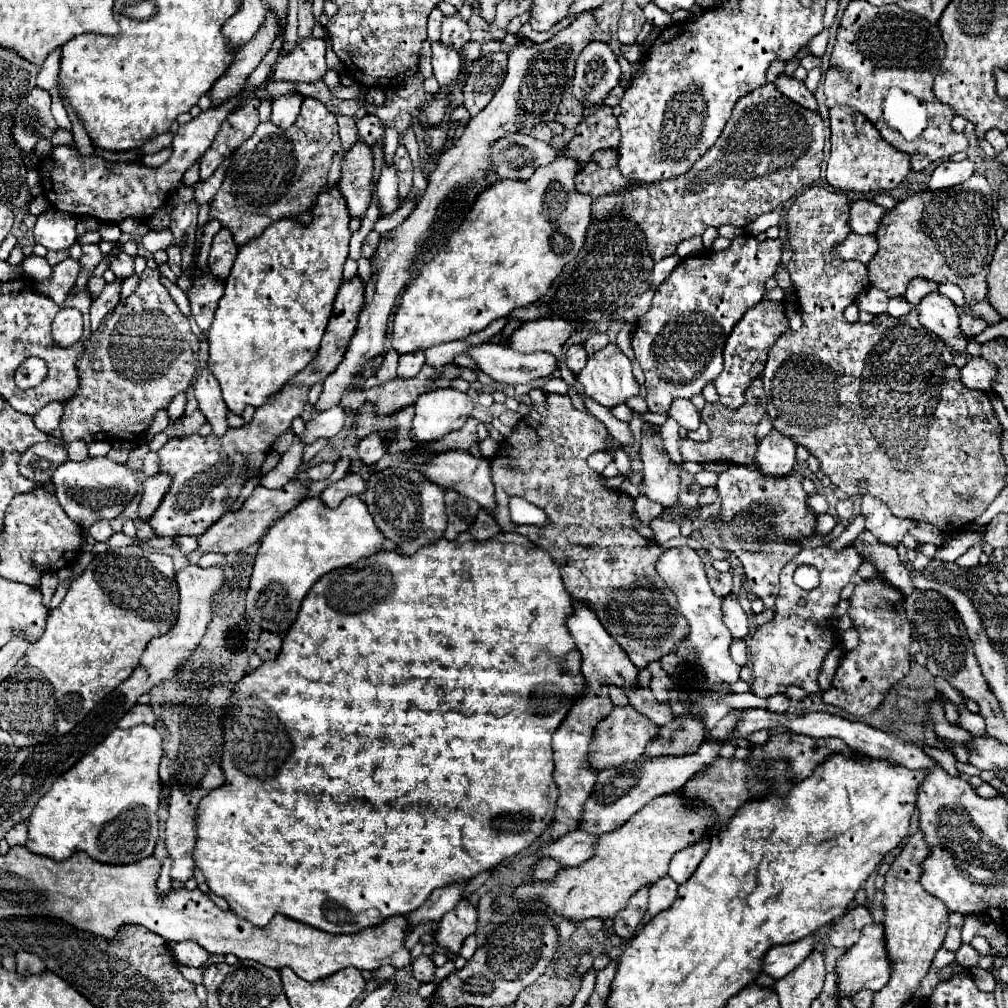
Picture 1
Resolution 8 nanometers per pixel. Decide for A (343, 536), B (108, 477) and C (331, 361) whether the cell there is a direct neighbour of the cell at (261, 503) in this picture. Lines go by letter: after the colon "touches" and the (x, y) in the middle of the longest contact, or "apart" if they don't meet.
A: touches (281, 517)
B: apart
C: touches (211, 524)

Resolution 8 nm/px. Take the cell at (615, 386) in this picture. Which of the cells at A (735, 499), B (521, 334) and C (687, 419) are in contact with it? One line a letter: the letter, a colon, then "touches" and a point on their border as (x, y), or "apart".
A: apart
B: apart
C: apart

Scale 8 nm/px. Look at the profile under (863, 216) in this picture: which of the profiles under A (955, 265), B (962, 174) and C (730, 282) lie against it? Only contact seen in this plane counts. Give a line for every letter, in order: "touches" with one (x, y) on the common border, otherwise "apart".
A: touches (879, 222)
B: apart
C: apart

